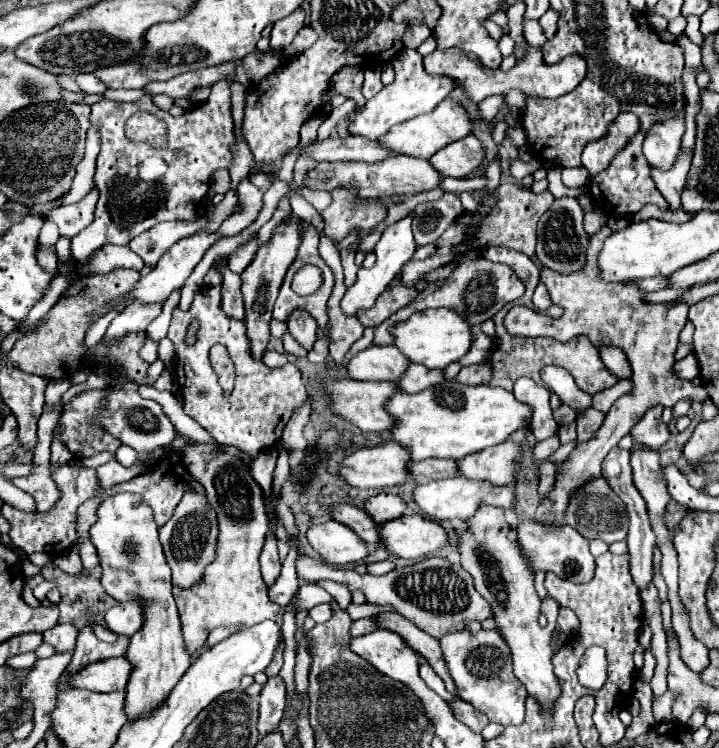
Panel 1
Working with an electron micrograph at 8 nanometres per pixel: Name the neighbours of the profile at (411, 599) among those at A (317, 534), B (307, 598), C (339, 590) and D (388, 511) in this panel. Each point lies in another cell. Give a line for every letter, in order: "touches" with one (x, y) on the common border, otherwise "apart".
A: touches (334, 566)
B: touches (307, 582)
C: touches (336, 581)
D: apart

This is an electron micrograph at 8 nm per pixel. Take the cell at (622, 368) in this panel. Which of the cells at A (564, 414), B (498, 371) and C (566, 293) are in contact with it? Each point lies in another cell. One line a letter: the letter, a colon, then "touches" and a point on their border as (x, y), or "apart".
A: apart
B: touches (606, 366)
C: touches (624, 355)

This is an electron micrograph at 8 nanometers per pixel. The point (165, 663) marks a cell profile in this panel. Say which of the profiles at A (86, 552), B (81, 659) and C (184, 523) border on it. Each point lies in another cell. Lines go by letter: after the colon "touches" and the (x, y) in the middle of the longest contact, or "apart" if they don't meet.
A: touches (96, 550)
B: touches (126, 646)
C: touches (165, 556)

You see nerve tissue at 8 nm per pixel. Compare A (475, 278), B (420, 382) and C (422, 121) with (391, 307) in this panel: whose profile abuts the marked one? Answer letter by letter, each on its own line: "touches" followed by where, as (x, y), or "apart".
A: touches (396, 312)
B: apart
C: apart

